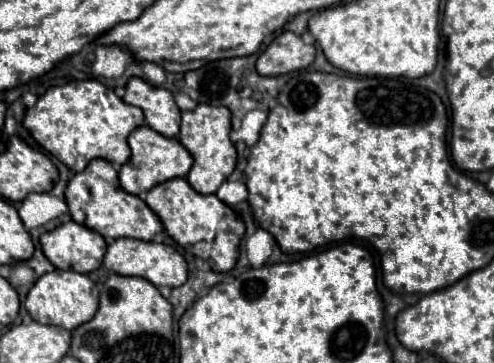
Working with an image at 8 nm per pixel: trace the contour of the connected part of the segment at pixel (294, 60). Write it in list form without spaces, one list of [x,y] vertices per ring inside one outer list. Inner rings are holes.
[[[284,31],[258,57],[256,69],[260,75],[282,75],[308,67],[314,61],[314,55],[314,45],[304,43],[302,37],[292,31]]]

